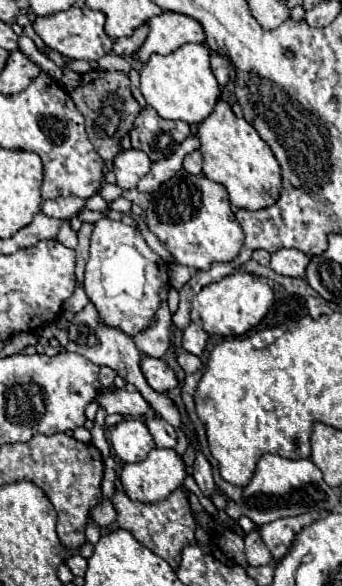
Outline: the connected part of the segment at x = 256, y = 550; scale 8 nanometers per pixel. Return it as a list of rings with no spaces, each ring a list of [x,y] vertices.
[[[252,531],[244,537],[244,543],[246,543],[246,561],[254,567],[258,565],[268,565],[272,563],[272,555],[268,551],[268,547],[264,545],[262,537],[258,531]]]

